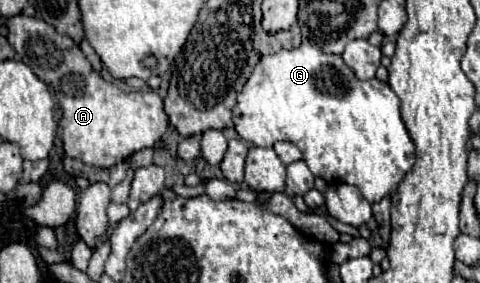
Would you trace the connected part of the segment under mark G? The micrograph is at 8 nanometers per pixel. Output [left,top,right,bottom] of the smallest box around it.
[233,39,415,203]

